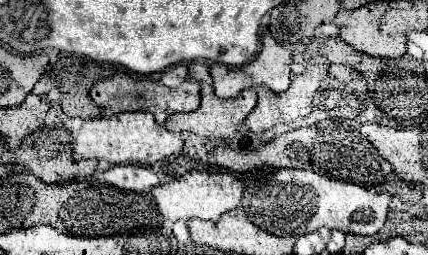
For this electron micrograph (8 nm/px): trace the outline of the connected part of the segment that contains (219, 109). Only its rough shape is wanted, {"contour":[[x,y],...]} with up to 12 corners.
{"contour":[[201,84],[195,112],[167,118],[169,132],[233,136],[257,104],[255,88],[221,100]]}

